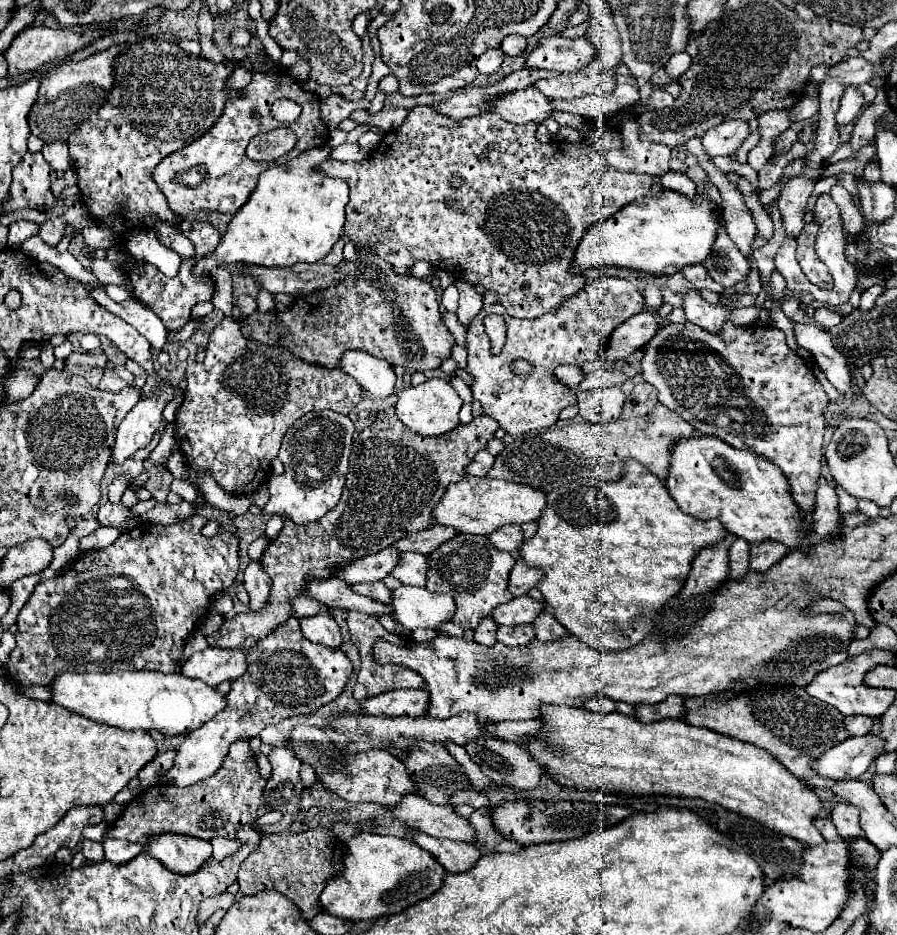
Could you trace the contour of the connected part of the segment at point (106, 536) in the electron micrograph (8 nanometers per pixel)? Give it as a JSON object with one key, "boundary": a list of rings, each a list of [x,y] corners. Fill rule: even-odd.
{"boundary":[[[99,527],[95,533],[91,533],[89,537],[83,537],[83,539],[81,539],[81,549],[83,549],[83,551],[91,551],[91,549],[109,547],[119,535],[121,535],[119,529],[113,529],[113,527]]]}

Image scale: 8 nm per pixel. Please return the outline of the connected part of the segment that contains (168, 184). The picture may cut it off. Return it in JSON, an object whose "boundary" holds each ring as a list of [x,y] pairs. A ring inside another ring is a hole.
{"boundary":[[[285,71],[277,73],[253,73],[253,81],[245,87],[245,97],[237,97],[237,101],[229,101],[225,113],[219,117],[217,125],[195,143],[185,149],[165,157],[153,171],[153,181],[159,191],[167,197],[169,209],[181,215],[191,215],[193,211],[221,211],[221,213],[237,213],[241,205],[247,203],[251,193],[255,191],[259,173],[269,169],[273,163],[251,161],[245,155],[247,143],[259,135],[273,131],[277,127],[287,127],[297,135],[295,147],[279,159],[279,163],[289,161],[303,151],[313,147],[321,147],[329,141],[329,131],[319,119],[319,99],[315,93],[305,91],[295,79],[291,79]],[[277,99],[291,99],[301,105],[301,115],[293,123],[279,123],[271,115],[271,105]]]}

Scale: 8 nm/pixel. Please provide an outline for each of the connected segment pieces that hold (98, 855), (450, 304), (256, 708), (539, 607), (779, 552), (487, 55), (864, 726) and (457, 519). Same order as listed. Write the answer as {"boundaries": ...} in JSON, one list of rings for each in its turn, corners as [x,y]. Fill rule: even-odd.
{"boundaries":[[[[85,839],[85,841],[81,843],[81,853],[85,855],[87,861],[93,861],[93,863],[103,861],[103,845],[101,845],[101,843],[95,843],[95,841]]],[[[449,285],[443,295],[441,295],[441,303],[443,307],[449,311],[449,313],[455,313],[457,311],[457,299],[459,299],[459,293],[457,293],[457,287],[455,285]]],[[[291,617],[289,623],[279,625],[269,637],[263,637],[247,651],[247,671],[231,681],[231,691],[227,693],[229,709],[203,723],[199,729],[193,729],[183,739],[173,767],[165,773],[165,781],[169,785],[189,787],[211,777],[223,765],[233,741],[249,741],[259,737],[269,725],[277,725],[291,715],[313,713],[321,705],[331,703],[349,683],[351,673],[353,665],[341,649],[321,649],[321,645],[305,641],[299,619]]],[[[521,595],[493,609],[491,617],[499,625],[527,625],[533,623],[545,609],[547,609],[545,601],[535,601],[529,595]]],[[[773,541],[753,543],[753,545],[751,545],[749,571],[755,571],[755,573],[765,573],[765,571],[769,571],[771,565],[775,565],[777,561],[781,561],[781,557],[783,557],[787,551],[789,551],[789,549],[785,549],[783,545],[773,543]]],[[[501,47],[485,51],[485,53],[477,59],[477,69],[479,69],[479,73],[483,73],[483,75],[491,75],[491,73],[495,73],[495,71],[501,67],[503,57],[505,57],[505,55],[503,55]]],[[[853,715],[853,717],[845,717],[843,719],[843,725],[849,733],[849,737],[861,737],[861,735],[867,735],[873,727],[875,719],[871,717],[861,717],[861,715]]],[[[467,477],[465,481],[449,485],[441,503],[437,505],[437,509],[433,509],[433,517],[437,517],[437,523],[441,525],[455,527],[463,533],[487,537],[503,525],[523,525],[527,521],[537,521],[543,509],[545,493],[539,489],[491,477]]]]}

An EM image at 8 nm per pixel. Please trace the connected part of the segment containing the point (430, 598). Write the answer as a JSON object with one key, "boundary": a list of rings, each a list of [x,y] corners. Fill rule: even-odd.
{"boundary":[[[401,585],[399,589],[393,591],[393,619],[397,619],[403,627],[407,629],[437,629],[441,623],[447,623],[453,619],[455,613],[455,601],[451,595],[445,593],[431,593],[425,587],[409,587],[409,585]]]}

